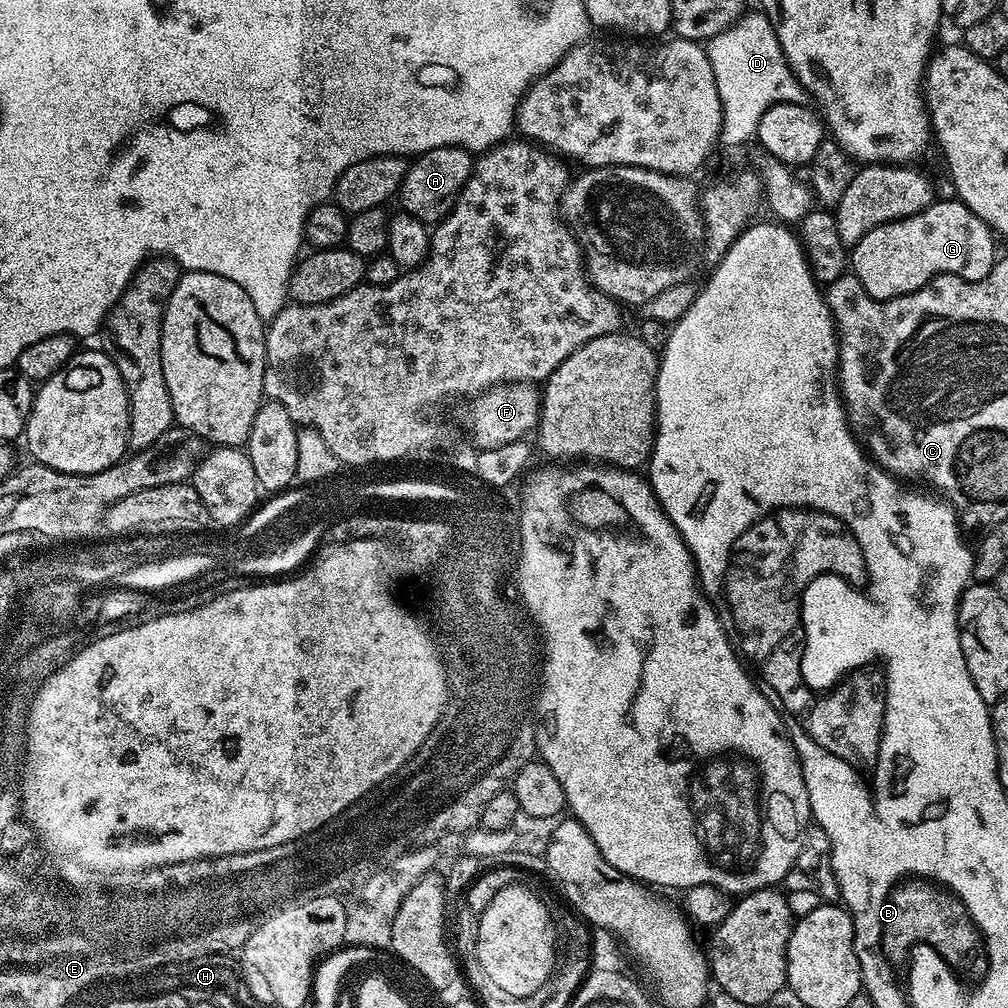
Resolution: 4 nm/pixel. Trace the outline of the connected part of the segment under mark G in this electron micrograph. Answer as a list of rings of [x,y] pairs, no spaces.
[[[959,198],[937,199],[926,210],[870,230],[850,248],[850,272],[876,300],[905,296],[936,276],[981,280],[995,266],[997,237]]]

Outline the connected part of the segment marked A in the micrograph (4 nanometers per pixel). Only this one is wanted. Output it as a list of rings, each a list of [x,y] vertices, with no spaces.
[[[442,146],[420,153],[407,165],[405,176],[401,180],[398,191],[399,207],[421,220],[423,224],[429,226],[439,224],[455,206],[458,194],[470,178],[473,163],[473,153],[467,152],[465,148]]]

